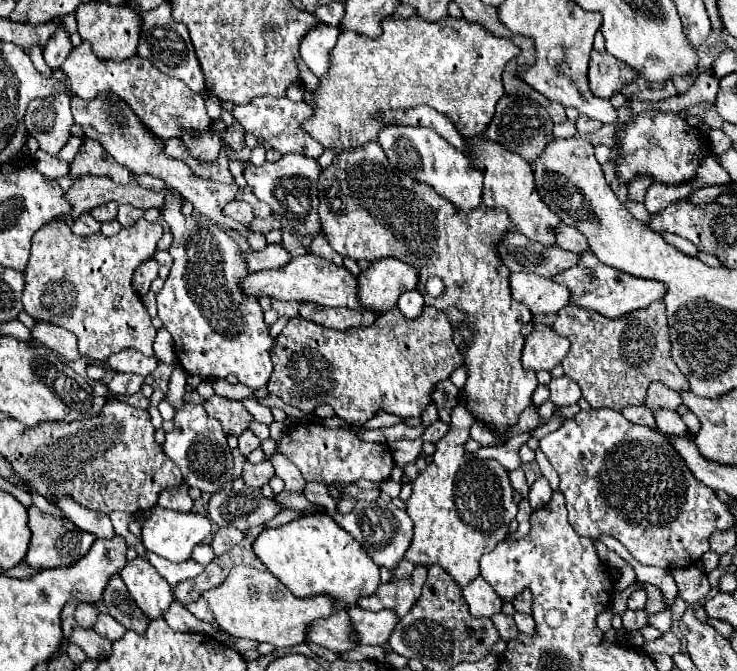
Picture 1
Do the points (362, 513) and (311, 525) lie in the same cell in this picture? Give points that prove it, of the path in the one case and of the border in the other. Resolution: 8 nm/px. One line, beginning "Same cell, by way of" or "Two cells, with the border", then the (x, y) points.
Two cells, with the border (327, 513), (343, 530), (346, 530), (361, 544), (369, 558), (380, 568)

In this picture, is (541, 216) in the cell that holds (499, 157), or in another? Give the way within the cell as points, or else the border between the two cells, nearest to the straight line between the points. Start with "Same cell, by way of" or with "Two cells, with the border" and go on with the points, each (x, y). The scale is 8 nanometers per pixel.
Same cell, by way of (511, 166), (529, 201)

